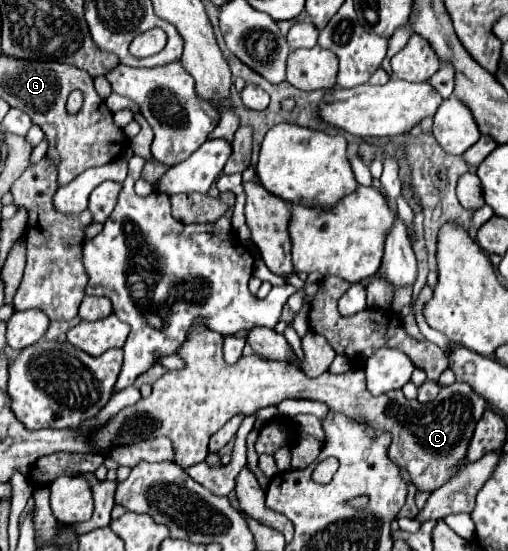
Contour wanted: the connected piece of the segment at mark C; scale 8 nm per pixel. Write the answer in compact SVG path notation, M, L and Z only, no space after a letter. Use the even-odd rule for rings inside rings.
M196 317L184 345L176 351L186 365L166 371L154 383L150 397L142 397L138 403L114 415L108 429L104 429L104 437L100 437L100 445L104 445L108 437L140 441L140 437L164 435L174 443L178 465L188 469L204 461L208 455L208 439L234 415L254 415L258 409L278 405L284 399L312 399L324 401L334 413L360 419L368 429L392 433L388 457L410 475L410 481L420 491L434 493L462 469L460 465L466 459L476 423L486 411L486 401L476 397L464 383L442 387L438 397L428 403L406 399L400 389L374 397L366 389L364 369L354 367L342 375L324 373L310 379L284 361L270 361L258 355L242 357L236 365L228 365L222 356L223 342L220 333L214 333L206 327L204 319Z

